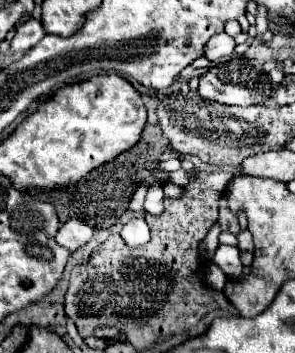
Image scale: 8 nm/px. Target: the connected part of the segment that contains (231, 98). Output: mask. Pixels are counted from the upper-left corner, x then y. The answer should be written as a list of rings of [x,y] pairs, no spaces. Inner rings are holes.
[[[234,58],[224,64],[212,66],[206,74],[200,76],[200,88],[198,94],[206,100],[214,100],[220,104],[236,104],[236,106],[252,106],[260,104],[270,96],[272,84],[264,68],[258,64],[258,60],[248,60],[248,58]]]

